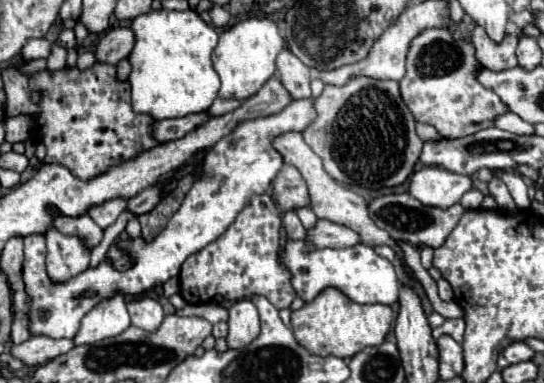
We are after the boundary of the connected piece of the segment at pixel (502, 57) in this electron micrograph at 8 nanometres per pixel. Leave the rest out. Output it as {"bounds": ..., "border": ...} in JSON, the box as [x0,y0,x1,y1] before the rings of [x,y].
{"bounds":[471,25,517,71],"border":[[[475,25],[471,33],[471,43],[475,47],[477,61],[487,69],[501,71],[501,69],[509,69],[517,65],[517,57],[515,57],[517,37],[513,35],[507,35],[503,43],[493,43],[489,35],[485,33],[485,29]]]}

